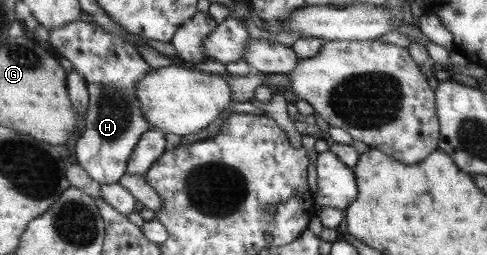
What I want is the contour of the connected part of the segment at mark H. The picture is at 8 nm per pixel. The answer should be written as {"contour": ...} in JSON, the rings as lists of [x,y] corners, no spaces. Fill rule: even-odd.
{"contour":[[[71,22],[49,30],[48,42],[59,56],[71,62],[86,84],[88,105],[72,161],[85,170],[94,185],[115,184],[126,173],[127,160],[141,134],[151,128],[136,98],[136,85],[149,73],[149,66],[131,43],[106,33],[93,22]]]}

